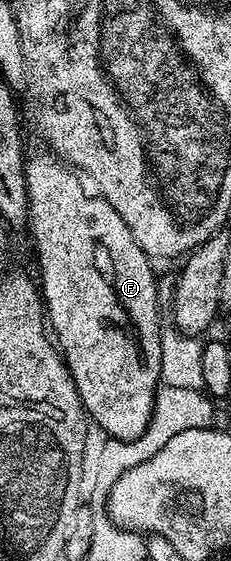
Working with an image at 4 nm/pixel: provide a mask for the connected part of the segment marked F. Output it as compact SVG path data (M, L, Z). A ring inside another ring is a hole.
M43 151L25 159L24 177L28 187L28 224L40 259L38 287L44 298L46 320L91 423L95 427L97 424L105 437L133 440L146 430L162 384L160 296L156 293L153 261L138 246L130 226L122 222L122 214L103 196L91 196L84 189L85 181L59 156Z

